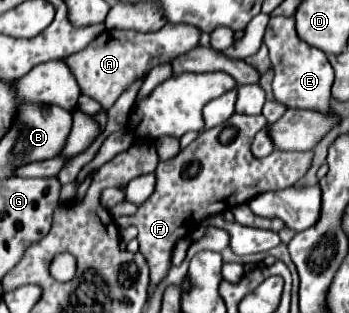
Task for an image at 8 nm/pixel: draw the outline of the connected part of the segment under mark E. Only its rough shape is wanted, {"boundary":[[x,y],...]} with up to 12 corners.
{"boundary":[[271,18],[265,46],[275,100],[331,114],[333,68],[297,36]]}

